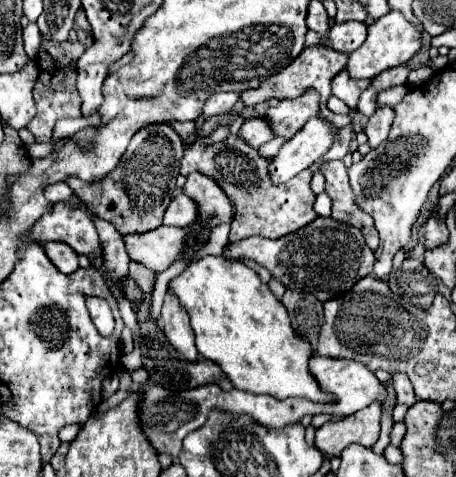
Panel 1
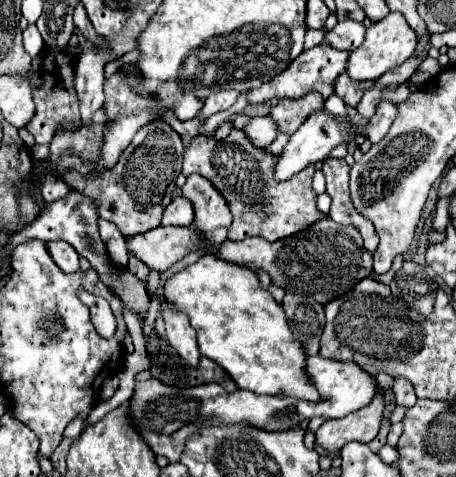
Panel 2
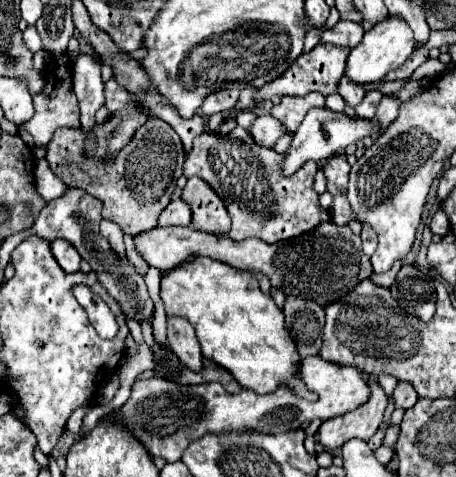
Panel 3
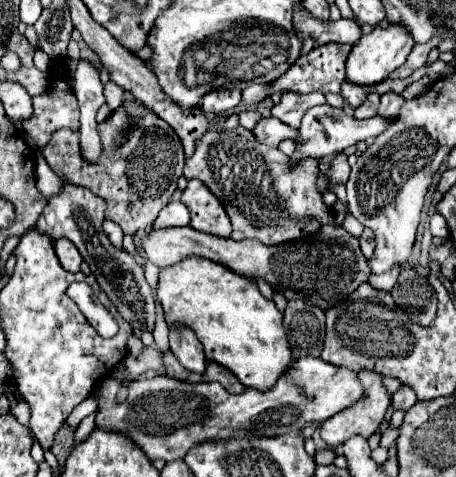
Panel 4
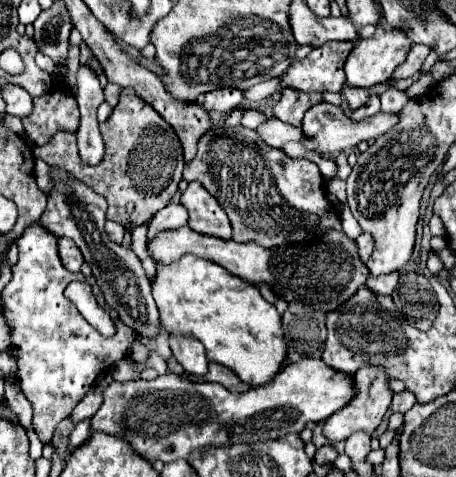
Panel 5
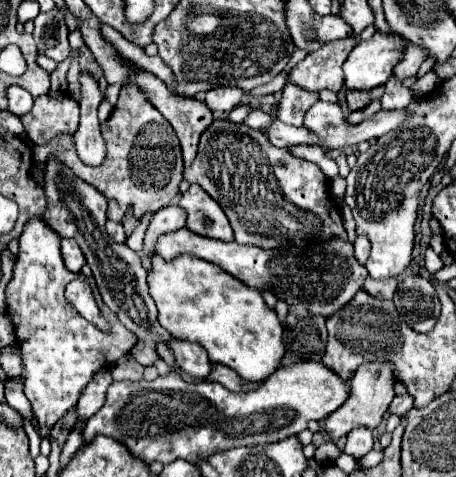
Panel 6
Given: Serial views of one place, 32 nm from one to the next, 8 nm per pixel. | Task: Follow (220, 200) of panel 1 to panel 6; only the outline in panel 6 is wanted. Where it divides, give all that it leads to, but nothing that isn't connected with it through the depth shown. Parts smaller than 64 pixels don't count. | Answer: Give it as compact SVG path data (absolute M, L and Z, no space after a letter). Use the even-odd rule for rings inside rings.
M190 184L190 188L182 194L178 204L184 206L184 210L188 212L186 226L192 232L196 232L200 236L210 236L216 240L234 240L232 226L230 226L224 210L198 184Z

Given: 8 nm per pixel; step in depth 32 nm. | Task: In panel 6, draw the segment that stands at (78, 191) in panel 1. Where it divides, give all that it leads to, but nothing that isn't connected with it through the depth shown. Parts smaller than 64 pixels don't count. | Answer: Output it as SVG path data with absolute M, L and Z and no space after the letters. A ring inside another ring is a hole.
M124 86L118 104L110 118L102 124L102 136L106 140L106 158L100 166L86 166L74 148L70 134L58 134L44 146L34 146L34 160L44 162L52 156L68 166L78 178L94 186L108 200L108 220L122 222L130 212L134 218L142 220L146 212L158 212L168 206L178 194L178 184L182 180L182 150L172 126L152 108L148 98L138 92L136 86Z

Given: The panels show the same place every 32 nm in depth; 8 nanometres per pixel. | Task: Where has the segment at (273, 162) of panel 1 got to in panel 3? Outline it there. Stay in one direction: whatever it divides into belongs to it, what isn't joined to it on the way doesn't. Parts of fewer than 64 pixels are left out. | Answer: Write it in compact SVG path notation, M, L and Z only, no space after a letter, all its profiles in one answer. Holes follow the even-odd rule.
M314 108L312 112L308 112L304 122L300 124L300 128L292 136L290 148L288 148L286 158L280 166L282 176L292 176L308 160L314 160L314 162L326 160L332 156L334 150L348 148L350 144L356 144L358 140L368 138L372 134L372 128L376 128L376 124L372 124L372 120L352 120L346 114L338 114L338 112L332 112L328 108Z

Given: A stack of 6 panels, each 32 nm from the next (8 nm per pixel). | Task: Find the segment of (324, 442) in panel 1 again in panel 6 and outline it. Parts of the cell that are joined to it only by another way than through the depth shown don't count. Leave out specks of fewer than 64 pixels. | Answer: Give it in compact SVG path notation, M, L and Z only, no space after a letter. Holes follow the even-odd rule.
M368 362L362 364L356 374L350 378L350 396L348 400L332 414L328 416L328 420L324 420L324 432L332 438L338 440L342 436L348 436L352 430L356 428L368 428L374 430L380 422L382 416L386 414L394 394L394 376L392 376L392 366L390 364L376 364L376 362Z

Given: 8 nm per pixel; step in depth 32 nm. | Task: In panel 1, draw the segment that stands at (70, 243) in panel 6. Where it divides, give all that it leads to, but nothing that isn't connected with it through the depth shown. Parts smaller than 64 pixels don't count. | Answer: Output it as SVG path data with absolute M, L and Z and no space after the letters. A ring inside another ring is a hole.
M44 242L42 248L48 260L52 260L62 274L72 274L78 270L78 254L72 252L72 248L68 248L64 242Z

